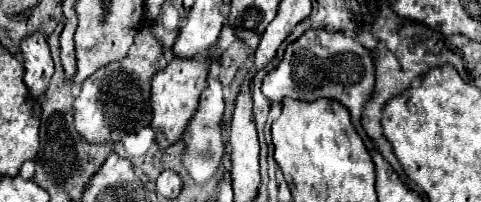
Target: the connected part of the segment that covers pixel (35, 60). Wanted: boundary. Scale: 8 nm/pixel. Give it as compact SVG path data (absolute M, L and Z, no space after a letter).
M40 32L26 36L24 44L20 44L20 52L24 58L24 68L26 68L24 84L28 86L34 98L40 98L48 88L50 76L54 74L54 62L50 56L46 36L40 36Z

